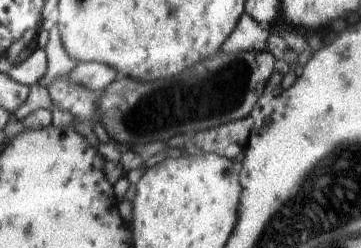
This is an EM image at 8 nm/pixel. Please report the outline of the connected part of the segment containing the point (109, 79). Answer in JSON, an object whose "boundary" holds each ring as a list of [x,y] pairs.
{"boundary":[[[78,62],[78,65],[68,73],[66,79],[70,79],[88,91],[102,91],[116,79],[116,69],[98,62]]]}

